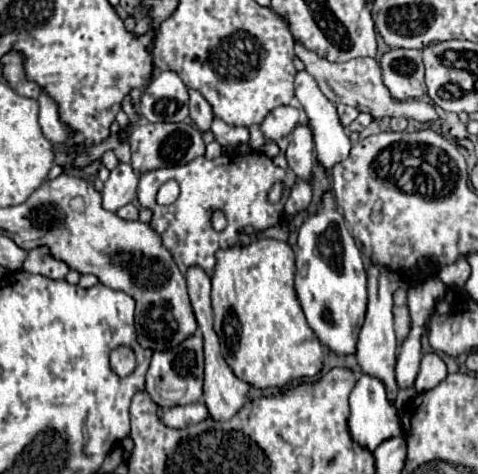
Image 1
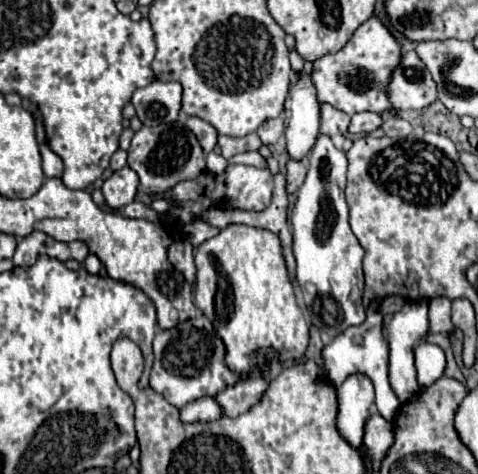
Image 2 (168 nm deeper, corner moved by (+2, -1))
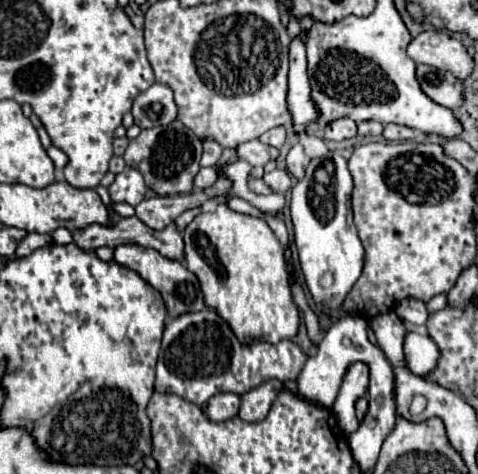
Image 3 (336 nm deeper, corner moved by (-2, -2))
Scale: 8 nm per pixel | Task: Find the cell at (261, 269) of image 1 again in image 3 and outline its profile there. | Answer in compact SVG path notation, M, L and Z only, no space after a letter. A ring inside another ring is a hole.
M218 204L214 212L200 212L182 230L184 238L184 262L190 272L200 280L204 302L216 310L234 330L238 340L284 340L294 338L300 326L298 306L292 300L288 274L284 268L284 248L262 218L240 214L226 204Z

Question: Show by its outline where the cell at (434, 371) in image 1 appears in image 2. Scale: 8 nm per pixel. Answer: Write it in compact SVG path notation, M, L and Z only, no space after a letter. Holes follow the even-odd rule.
M424 341L414 349L414 355L416 355L418 385L426 389L428 385L432 385L434 381L438 381L444 375L444 369L446 369L444 351L438 345Z

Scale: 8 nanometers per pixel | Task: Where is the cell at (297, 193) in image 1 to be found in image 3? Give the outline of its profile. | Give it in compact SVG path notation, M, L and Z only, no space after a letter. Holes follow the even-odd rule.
M294 144L286 156L286 162L288 162L288 170L300 180L300 178L304 178L304 170L306 170L310 158L304 154L304 148L300 144Z

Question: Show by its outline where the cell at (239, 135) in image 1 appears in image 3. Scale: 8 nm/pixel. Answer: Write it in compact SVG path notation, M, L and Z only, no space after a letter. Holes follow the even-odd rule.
M260 140L244 142L244 144L240 144L240 146L236 148L236 152L238 152L238 156L240 156L242 160L250 162L252 166L264 166L266 162L278 160L278 156L280 156L280 152L278 152L276 148L266 146L266 144L262 144Z

